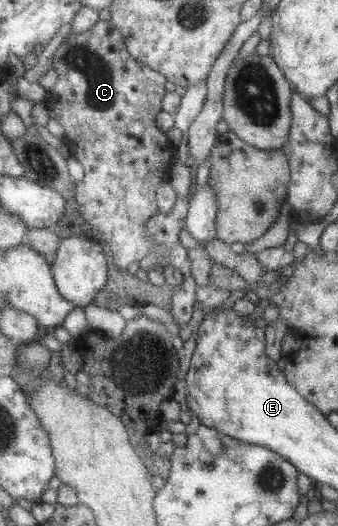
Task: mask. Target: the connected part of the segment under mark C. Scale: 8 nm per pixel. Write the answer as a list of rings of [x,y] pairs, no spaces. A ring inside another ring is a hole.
[[[99,19],[99,22],[95,23],[91,29],[69,35],[54,52],[51,67],[56,70],[58,77],[55,85],[46,91],[45,103],[47,109],[49,109],[49,117],[54,118],[65,129],[65,143],[67,147],[69,147],[70,155],[74,156],[77,161],[83,165],[83,169],[85,170],[83,180],[75,185],[79,212],[87,221],[88,226],[91,226],[91,228],[93,228],[92,230],[97,235],[100,235],[104,244],[107,244],[110,254],[115,258],[115,264],[117,264],[119,268],[127,269],[129,264],[140,261],[153,251],[152,241],[146,236],[147,228],[145,228],[145,223],[149,221],[151,216],[160,211],[156,201],[156,188],[159,187],[160,183],[169,179],[172,164],[177,157],[177,147],[170,141],[163,130],[157,128],[156,122],[157,115],[162,111],[162,101],[167,94],[165,82],[168,80],[163,74],[151,69],[149,66],[139,63],[139,61],[133,57],[132,53],[129,53],[127,50],[122,32],[113,25],[111,21],[101,19]]]

